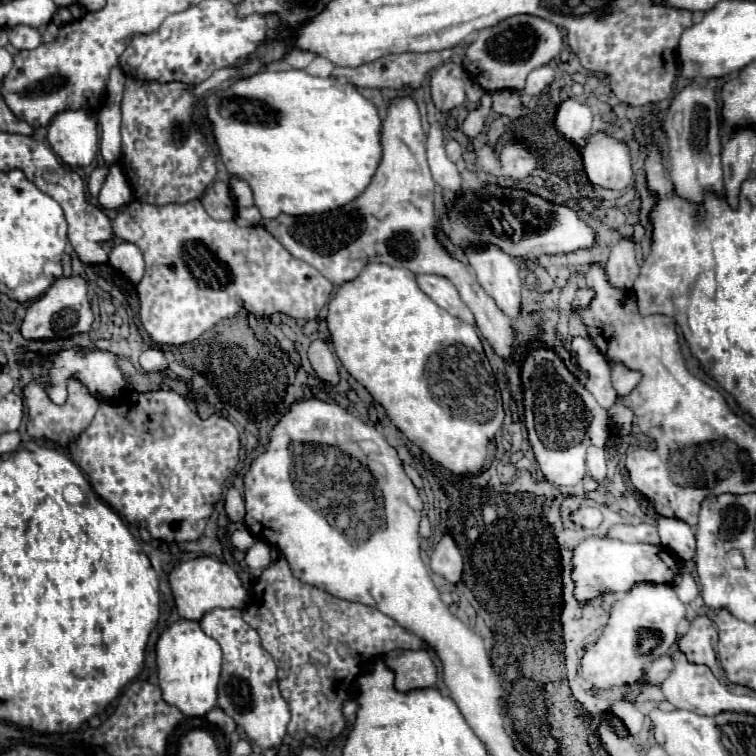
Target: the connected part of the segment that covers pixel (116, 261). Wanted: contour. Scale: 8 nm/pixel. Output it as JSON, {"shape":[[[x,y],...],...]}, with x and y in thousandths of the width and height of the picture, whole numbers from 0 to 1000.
{"shape":[[[159,321],[146,335],[146,351],[156,356],[172,374],[183,377],[190,364],[190,343],[180,324],[175,321]]]}

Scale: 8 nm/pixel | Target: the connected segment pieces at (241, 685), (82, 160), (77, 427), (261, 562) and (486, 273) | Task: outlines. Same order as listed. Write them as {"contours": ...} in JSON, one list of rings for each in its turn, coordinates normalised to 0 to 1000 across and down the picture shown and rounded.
{"contours":[[[[283,806],[267,816],[265,829],[294,856],[288,935],[302,943],[317,964],[323,964],[336,985],[344,991],[368,988],[378,972],[384,938],[368,914],[365,877],[360,874],[360,866],[344,853],[341,837],[320,819],[317,806]]],[[[114,147],[77,149],[63,168],[63,189],[87,218],[119,218],[130,200],[127,152]]],[[[58,493],[50,501],[42,501],[40,507],[34,507],[29,515],[32,533],[37,541],[34,570],[42,581],[61,581],[61,583],[69,583],[79,591],[90,591],[90,586],[101,583],[101,578],[106,578],[106,573],[119,562],[122,552],[130,544],[132,530],[122,520],[116,520],[114,509],[103,499],[93,499],[90,501],[90,528],[85,536],[74,536],[66,530],[66,525],[61,520],[63,509],[66,509],[66,499],[63,499],[63,493]]],[[[336,718],[333,721],[333,726],[328,726],[325,729],[325,745],[328,745],[328,750],[333,750],[333,753],[349,753],[349,750],[354,750],[357,747],[357,726],[354,726],[354,721],[352,718]]],[[[653,324],[643,329],[619,327],[616,340],[638,382],[672,419],[685,419],[690,406],[690,372],[677,343]]]]}

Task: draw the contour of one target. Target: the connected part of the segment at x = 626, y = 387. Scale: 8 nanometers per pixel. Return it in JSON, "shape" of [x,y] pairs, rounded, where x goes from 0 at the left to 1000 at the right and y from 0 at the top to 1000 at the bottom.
{"shape":[[[804,480],[807,485],[807,499],[810,499],[810,509],[815,515],[815,522],[831,522],[845,508],[848,493],[833,489],[823,481]]]}

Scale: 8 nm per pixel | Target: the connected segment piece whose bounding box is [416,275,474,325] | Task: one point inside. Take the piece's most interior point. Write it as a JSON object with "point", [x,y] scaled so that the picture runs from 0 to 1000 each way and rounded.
{"point":[582,384]}

